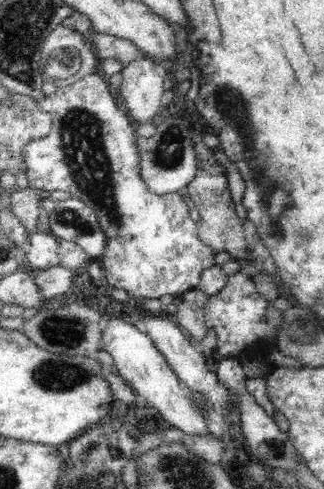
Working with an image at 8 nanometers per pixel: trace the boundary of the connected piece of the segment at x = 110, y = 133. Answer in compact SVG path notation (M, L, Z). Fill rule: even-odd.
M98 73L86 74L72 85L61 85L49 95L52 99L52 131L46 137L22 147L29 188L44 191L67 191L89 205L105 230L105 251L98 257L106 281L116 289L128 292L128 299L173 299L194 289L202 271L216 264L216 251L198 235L197 223L190 218L183 192L152 193L141 178L141 156L138 153L136 127L116 105L110 87Z

